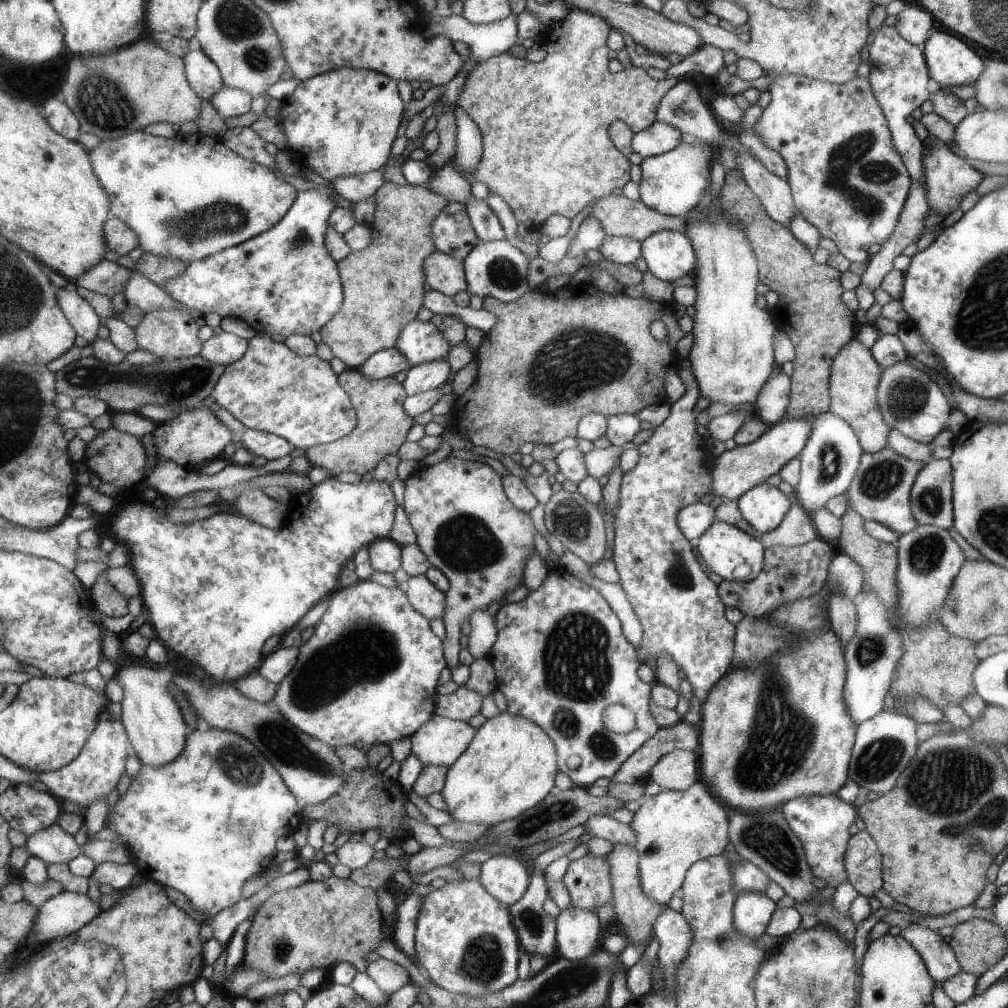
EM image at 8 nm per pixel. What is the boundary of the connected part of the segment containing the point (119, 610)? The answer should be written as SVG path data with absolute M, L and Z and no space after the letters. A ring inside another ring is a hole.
M101 573L95 586L92 588L96 608L107 616L125 616L130 614L128 598L115 588L115 585L108 579L108 574Z

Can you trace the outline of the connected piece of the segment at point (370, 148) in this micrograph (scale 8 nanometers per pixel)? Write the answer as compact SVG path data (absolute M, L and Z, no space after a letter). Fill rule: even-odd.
M341 67L305 79L281 102L280 115L284 117L281 124L290 140L290 155L301 167L311 168L329 185L334 178L368 173L387 165L392 156L391 149L397 143L405 110L399 80L376 70L353 67Z

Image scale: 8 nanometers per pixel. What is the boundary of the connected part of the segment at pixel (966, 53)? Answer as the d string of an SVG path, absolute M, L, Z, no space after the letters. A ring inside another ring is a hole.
M932 30L921 47L930 78L943 88L971 85L984 70L977 54L951 32Z

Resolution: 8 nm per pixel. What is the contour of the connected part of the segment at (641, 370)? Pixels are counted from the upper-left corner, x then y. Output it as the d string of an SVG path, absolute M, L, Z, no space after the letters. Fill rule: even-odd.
M588 284L570 285L566 289L555 291L542 289L537 291L527 291L521 298L511 302L505 302L498 298L487 297L483 300L483 308L498 316L498 323L487 332L487 336L477 349L477 359L479 361L479 374L475 384L459 398L459 402L453 406L451 416L457 420L461 429L466 431L466 438L470 439L473 446L484 446L495 453L511 456L519 452L525 443L536 445L553 446L560 440L567 437L575 437L578 423L589 413L599 413L600 415L612 417L613 415L627 413L636 415L642 408L650 404L662 404L665 402L664 376L669 369L682 369L677 360L674 344L685 334L679 329L677 319L674 317L674 305L669 302L655 302L645 297L631 298L622 291L615 294L604 293L595 286ZM653 320L661 320L665 325L669 337L668 342L659 342L651 337L649 324ZM567 338L571 338L571 348L567 346Z

